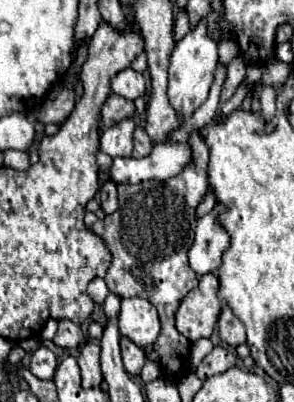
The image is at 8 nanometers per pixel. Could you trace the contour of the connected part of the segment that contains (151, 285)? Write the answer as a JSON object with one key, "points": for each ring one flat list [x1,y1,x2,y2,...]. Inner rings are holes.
{"points":[[200,131,190,133,188,145,194,153,184,171,166,181,118,185,118,211,98,219,90,229,102,235,112,249,112,265,106,273,108,289,118,297,146,297,158,309,162,331,152,349,160,355,160,365,164,367,162,377,172,381,178,381,178,377,190,371,190,341,174,327,174,313,180,301,198,285,198,277,188,265,186,251,194,237,196,207,208,193,208,147]]}

